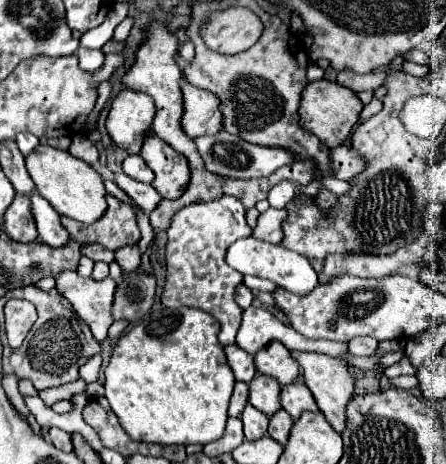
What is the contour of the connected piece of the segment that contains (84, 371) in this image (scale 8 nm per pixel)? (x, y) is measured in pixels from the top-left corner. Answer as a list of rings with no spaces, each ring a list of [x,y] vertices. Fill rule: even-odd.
[[[92,357],[84,363],[84,367],[80,369],[80,377],[86,381],[86,383],[92,383],[98,379],[98,369],[100,369],[100,363],[102,363],[102,357]]]

